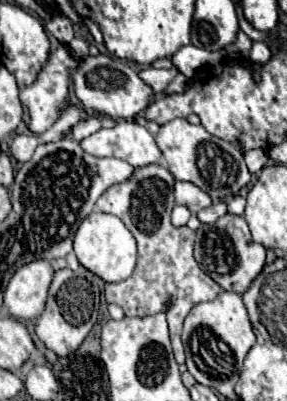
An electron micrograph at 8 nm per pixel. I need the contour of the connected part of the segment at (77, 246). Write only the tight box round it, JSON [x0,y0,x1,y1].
[73,212,137,282]

